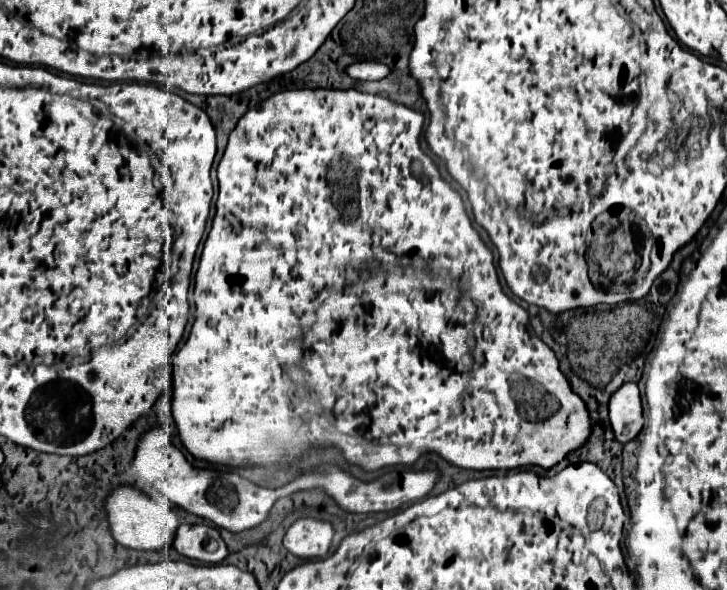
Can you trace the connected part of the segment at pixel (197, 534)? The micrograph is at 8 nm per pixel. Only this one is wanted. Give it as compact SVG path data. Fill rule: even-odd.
M179 525L173 545L181 555L203 563L219 563L229 553L219 531L207 525Z

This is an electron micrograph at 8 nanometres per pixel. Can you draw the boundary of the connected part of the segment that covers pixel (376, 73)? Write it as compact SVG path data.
M359 61L353 63L351 67L345 69L345 73L351 79L359 79L359 81L379 81L389 73L389 67L377 61Z

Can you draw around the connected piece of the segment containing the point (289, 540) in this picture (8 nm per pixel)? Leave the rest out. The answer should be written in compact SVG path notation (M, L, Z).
M315 517L297 519L285 533L283 545L301 559L323 559L329 555L333 525Z

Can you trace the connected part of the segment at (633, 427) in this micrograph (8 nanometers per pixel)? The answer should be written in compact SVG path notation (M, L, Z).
M623 383L609 399L609 421L619 443L627 443L637 437L643 427L641 397L635 383Z

